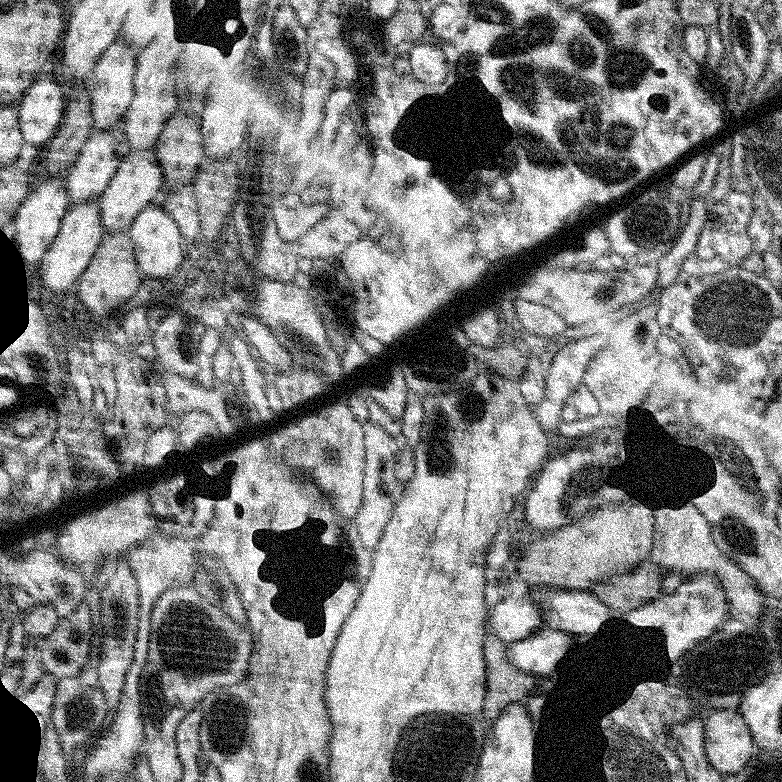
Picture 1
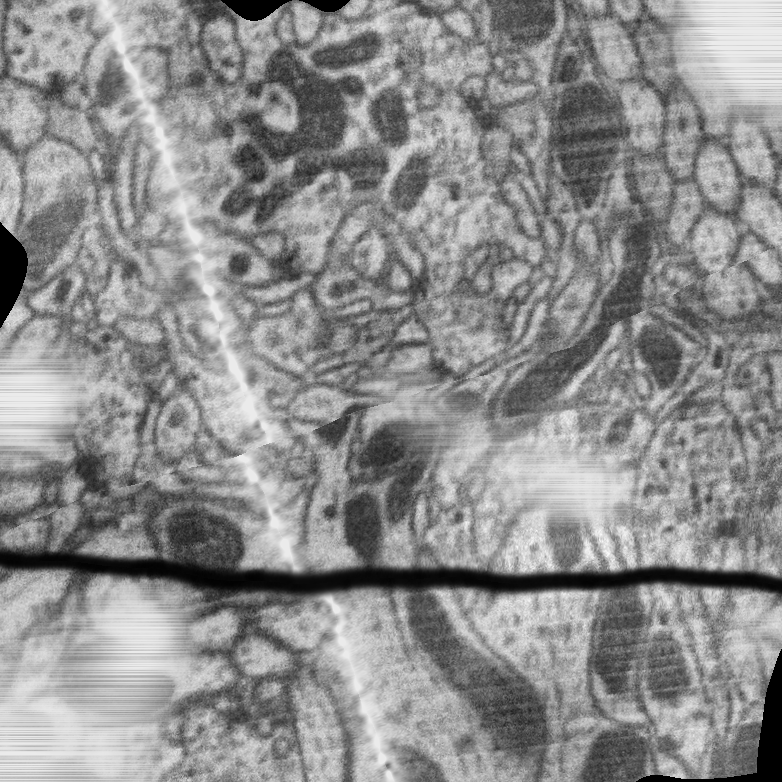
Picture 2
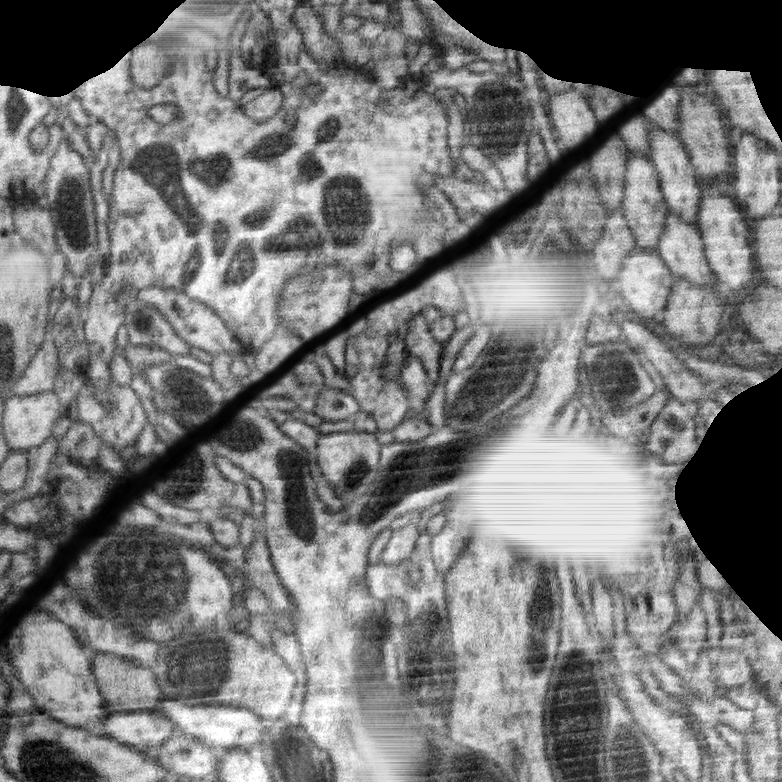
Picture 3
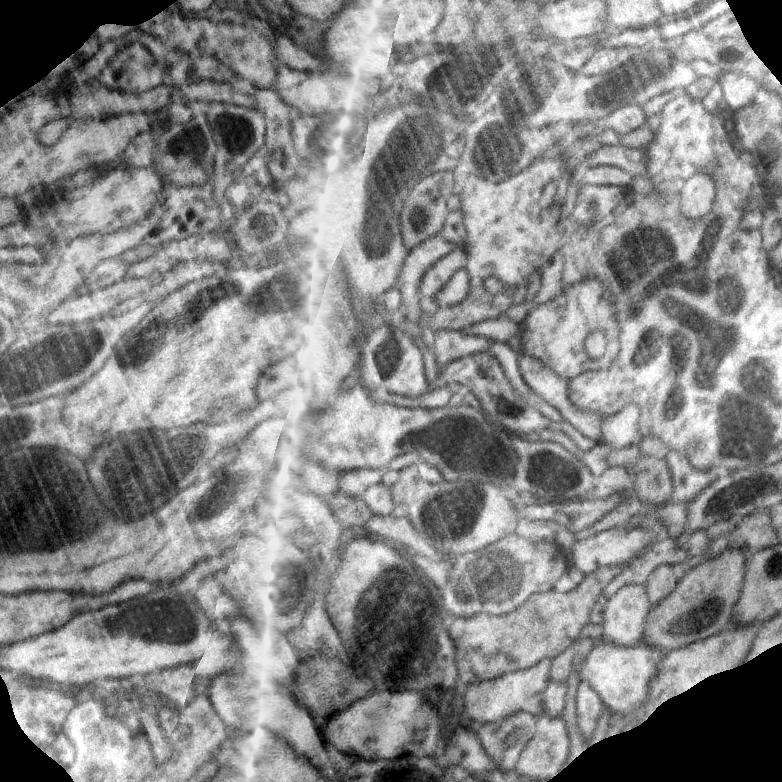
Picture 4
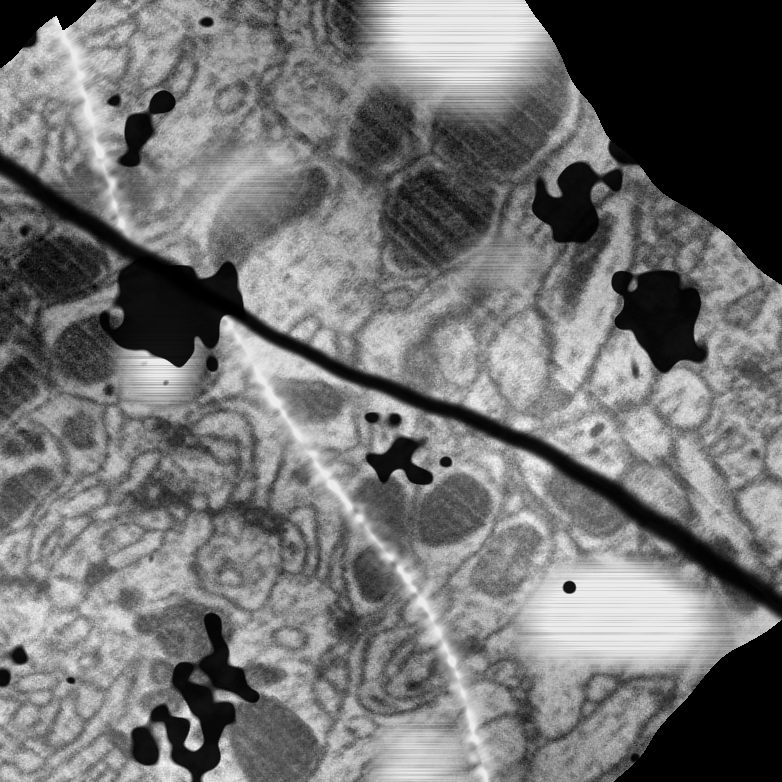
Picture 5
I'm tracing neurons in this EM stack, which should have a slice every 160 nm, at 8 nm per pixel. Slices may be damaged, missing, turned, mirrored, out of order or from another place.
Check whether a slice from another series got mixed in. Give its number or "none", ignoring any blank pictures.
none

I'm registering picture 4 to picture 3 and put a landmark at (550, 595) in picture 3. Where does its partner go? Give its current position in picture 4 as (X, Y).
(167, 315)

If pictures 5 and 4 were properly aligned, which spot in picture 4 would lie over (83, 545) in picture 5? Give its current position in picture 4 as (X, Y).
(602, 188)

